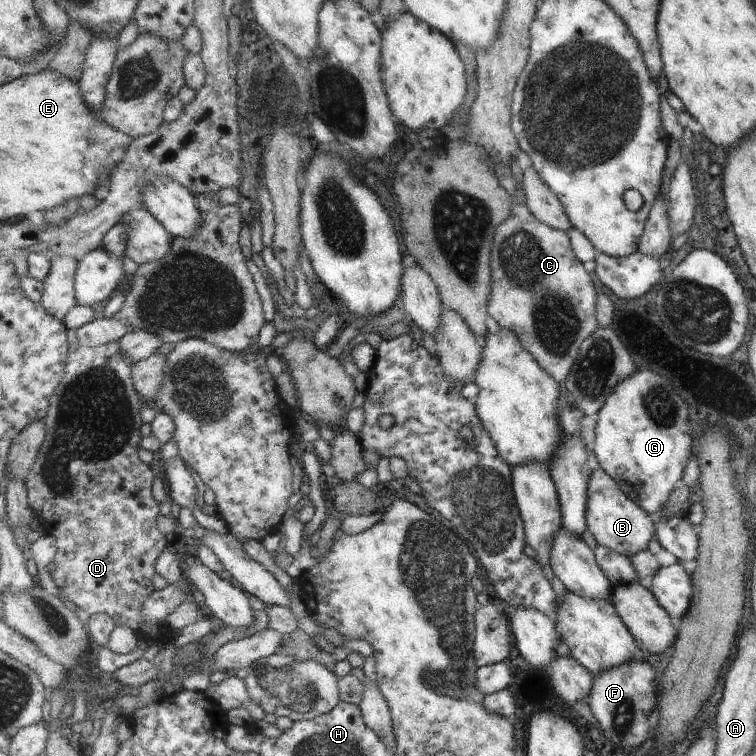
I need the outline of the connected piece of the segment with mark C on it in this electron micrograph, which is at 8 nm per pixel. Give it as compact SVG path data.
M514 200L511 211L513 214L497 228L497 236L495 236L495 244L493 244L493 256L491 256L493 292L491 292L490 308L488 312L490 313L494 325L514 333L523 348L539 362L539 365L541 365L555 381L566 383L566 379L571 375L572 369L578 360L582 343L586 342L587 338L590 338L600 328L598 319L596 318L596 307L598 306L597 290L595 290L595 284L593 284L593 278L591 278L590 272L587 272L587 270L583 268L583 264L579 261L579 258L575 256L575 252L572 252L570 246L571 240L569 240L569 236L567 236L565 232L553 229L551 226L545 225L542 221L539 221L538 218L530 212L526 204L519 204L519 202L515 202Z

